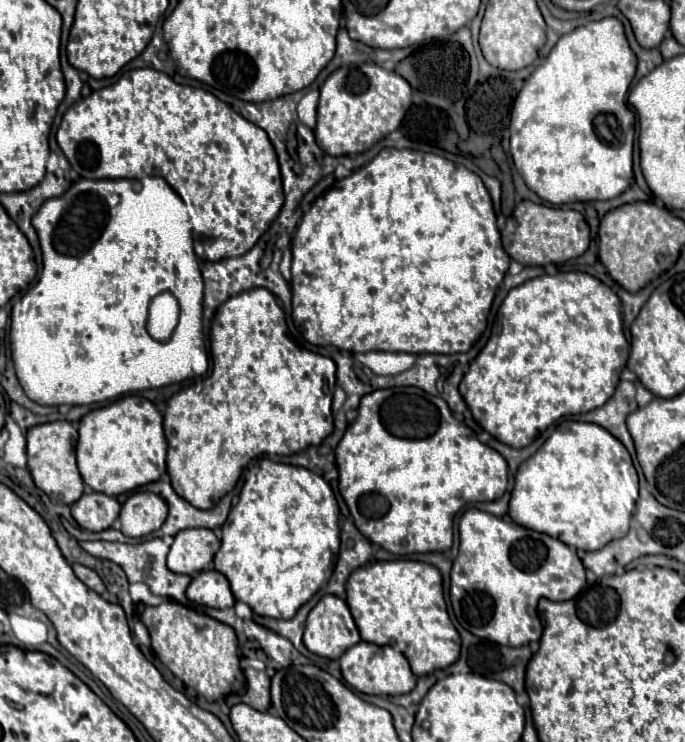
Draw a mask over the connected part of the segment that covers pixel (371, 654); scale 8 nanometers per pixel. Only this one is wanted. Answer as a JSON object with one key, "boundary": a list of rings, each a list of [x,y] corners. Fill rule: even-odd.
{"boundary":[[[358,642],[356,646],[348,648],[342,654],[340,670],[342,670],[344,680],[362,694],[398,696],[398,694],[408,694],[416,686],[416,678],[410,670],[408,660],[392,646],[376,646],[370,642]]]}

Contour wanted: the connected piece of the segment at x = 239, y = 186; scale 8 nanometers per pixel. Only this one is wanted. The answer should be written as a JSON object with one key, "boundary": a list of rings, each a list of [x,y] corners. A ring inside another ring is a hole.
{"boundary":[[[152,68],[132,70],[130,78],[78,100],[64,114],[56,138],[82,178],[166,178],[188,206],[194,252],[202,260],[246,254],[284,204],[280,166],[268,134],[214,94],[176,84]]]}

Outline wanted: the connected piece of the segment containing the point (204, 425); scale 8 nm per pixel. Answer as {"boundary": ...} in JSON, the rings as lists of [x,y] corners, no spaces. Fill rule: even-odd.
{"boundary":[[[250,288],[246,292],[240,292],[236,296],[230,296],[218,310],[212,322],[212,329],[210,332],[210,355],[212,358],[212,374],[208,378],[200,379],[192,386],[189,386],[178,393],[174,394],[168,402],[168,408],[164,412],[164,432],[166,432],[166,440],[168,440],[168,456],[166,456],[166,468],[172,480],[172,488],[176,490],[176,494],[180,494],[184,500],[192,502],[192,506],[206,510],[208,506],[216,506],[216,502],[230,492],[238,478],[240,478],[242,471],[247,464],[253,459],[260,460],[262,457],[270,455],[276,456],[290,456],[298,450],[304,450],[308,446],[320,444],[334,428],[332,424],[332,392],[336,386],[336,364],[334,360],[314,354],[310,350],[302,350],[298,348],[288,336],[286,336],[286,320],[284,320],[284,312],[282,308],[276,304],[276,298],[270,290],[266,288]]]}

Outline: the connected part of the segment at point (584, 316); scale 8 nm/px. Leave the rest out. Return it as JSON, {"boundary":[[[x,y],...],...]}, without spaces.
{"boundary":[[[586,272],[544,274],[512,288],[498,308],[486,346],[470,362],[470,370],[460,382],[460,394],[474,420],[496,440],[512,448],[524,448],[558,418],[600,408],[614,394],[620,370],[628,360],[620,306],[620,298]]]}

